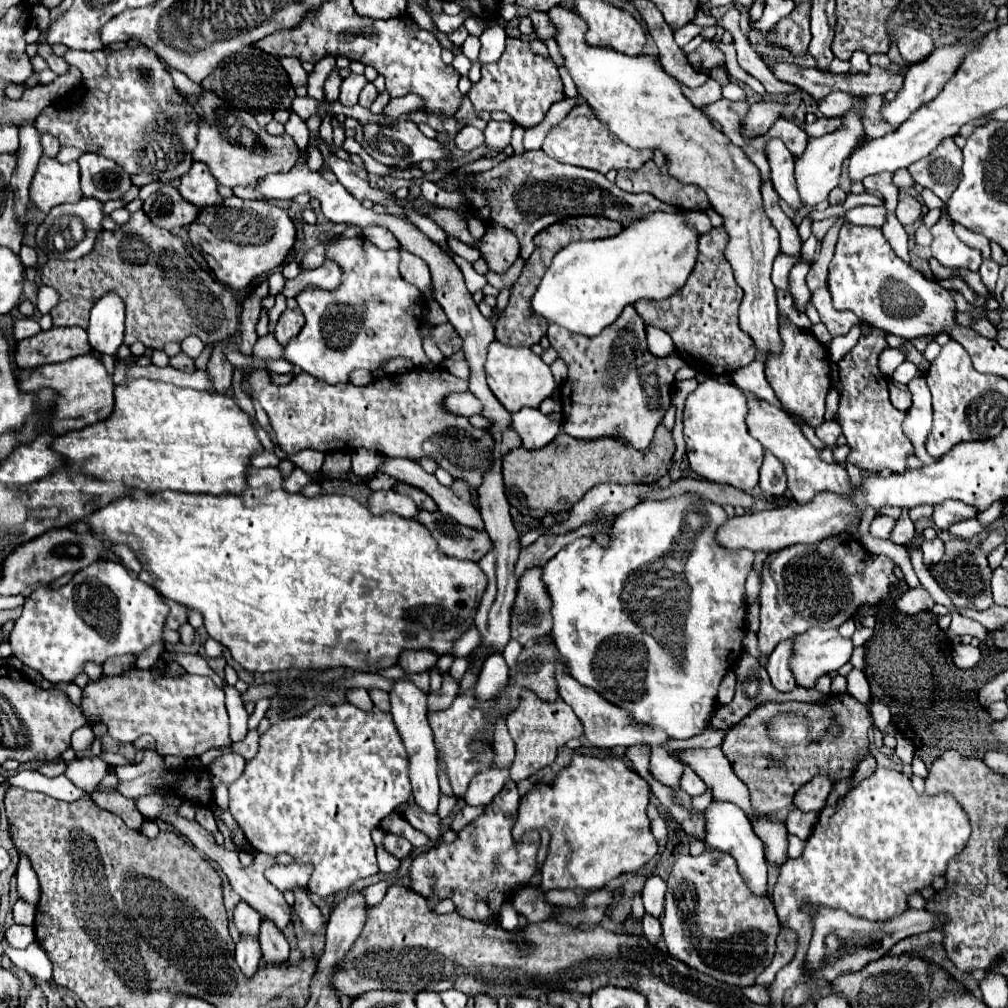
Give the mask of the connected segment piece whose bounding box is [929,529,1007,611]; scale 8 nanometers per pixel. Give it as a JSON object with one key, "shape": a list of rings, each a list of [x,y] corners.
{"shape":[[[995,529],[991,533],[987,533],[979,545],[973,545],[969,541],[963,539],[951,539],[945,543],[945,555],[939,563],[935,563],[929,571],[935,577],[935,581],[939,583],[939,587],[951,597],[953,605],[957,609],[975,609],[975,611],[985,611],[993,605],[993,597],[991,597],[991,569],[987,563],[987,555],[999,547],[1001,543],[1005,543],[1005,531],[1003,529]]]}

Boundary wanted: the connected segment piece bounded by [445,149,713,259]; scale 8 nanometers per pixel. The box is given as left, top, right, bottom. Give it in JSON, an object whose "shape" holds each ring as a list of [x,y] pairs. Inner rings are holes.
{"shape":[[[527,151],[523,155],[507,157],[503,163],[493,167],[491,171],[477,173],[475,181],[467,179],[455,179],[449,181],[447,191],[461,191],[469,197],[473,215],[477,215],[483,221],[491,221],[503,227],[509,227],[519,243],[521,243],[521,257],[529,257],[533,253],[533,237],[541,233],[545,227],[567,219],[567,217],[579,217],[579,215],[595,215],[595,217],[607,217],[611,221],[623,223],[623,227],[643,219],[649,213],[663,211],[663,213],[675,213],[685,219],[685,223],[697,231],[699,235],[705,235],[713,229],[709,217],[705,211],[685,211],[677,209],[673,205],[667,205],[659,201],[657,197],[649,193],[625,193],[615,183],[607,181],[605,175],[599,171],[587,171],[581,167],[571,167],[557,163],[545,151]],[[493,211],[493,213],[491,213]]]}

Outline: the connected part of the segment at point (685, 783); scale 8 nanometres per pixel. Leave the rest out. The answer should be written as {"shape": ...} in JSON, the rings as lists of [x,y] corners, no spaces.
{"shape":[[[685,765],[683,775],[681,775],[681,789],[689,795],[701,795],[707,789],[707,785],[703,783],[703,779],[689,765]]]}

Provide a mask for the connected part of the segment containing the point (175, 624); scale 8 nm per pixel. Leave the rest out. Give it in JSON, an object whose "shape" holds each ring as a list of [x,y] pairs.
{"shape":[[[165,601],[169,605],[169,617],[167,617],[167,627],[169,629],[179,629],[181,625],[187,623],[187,609],[181,603],[173,603],[173,601]]]}

